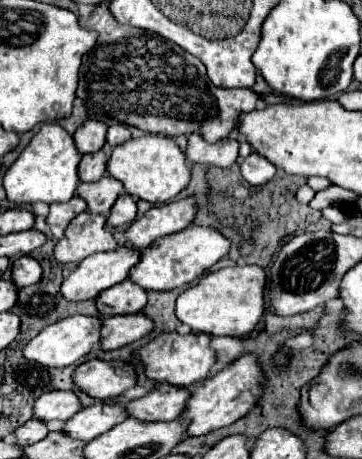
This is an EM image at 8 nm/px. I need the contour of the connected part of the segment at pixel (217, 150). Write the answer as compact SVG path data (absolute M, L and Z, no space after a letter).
M192 134L188 138L186 156L190 162L198 162L204 166L230 168L238 158L238 142L232 138L224 138L220 142L208 144L202 140L200 134Z

